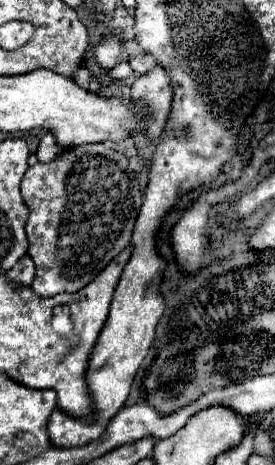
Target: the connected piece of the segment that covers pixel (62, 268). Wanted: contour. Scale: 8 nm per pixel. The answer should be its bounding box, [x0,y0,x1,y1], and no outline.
[21,142,141,298]

